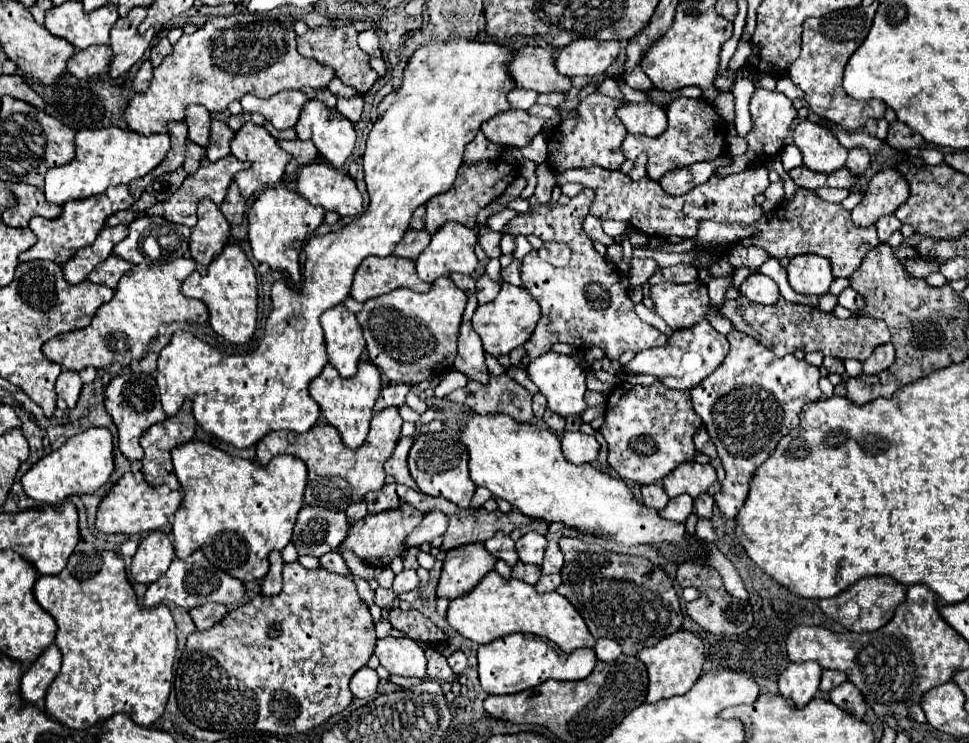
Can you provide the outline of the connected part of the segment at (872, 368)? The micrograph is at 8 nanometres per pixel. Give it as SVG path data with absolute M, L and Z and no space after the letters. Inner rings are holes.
M890 342L882 344L864 362L864 374L878 374L878 372L886 370L892 362L894 362L894 346Z

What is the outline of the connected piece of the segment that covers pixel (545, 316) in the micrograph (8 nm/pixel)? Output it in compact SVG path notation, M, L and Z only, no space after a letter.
M584 188L576 198L570 200L568 206L556 204L550 210L546 204L542 204L538 208L532 208L528 214L518 214L502 230L512 236L534 234L542 242L564 242L572 250L572 258L566 268L554 268L548 262L542 262L536 252L530 252L522 258L522 286L542 308L538 326L528 344L524 344L524 358L528 362L532 362L540 354L546 354L556 342L570 344L576 350L598 346L606 352L608 360L618 360L620 354L624 354L626 350L640 352L652 346L668 344L666 334L636 316L628 292L620 286L620 270L614 262L602 258L594 250L592 240L582 230L582 220L588 214L592 198L594 192L590 188Z

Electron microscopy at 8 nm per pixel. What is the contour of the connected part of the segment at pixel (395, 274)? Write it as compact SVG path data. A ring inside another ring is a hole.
M370 256L356 270L354 284L350 296L358 302L366 302L370 298L382 296L396 288L410 288L414 292L428 292L430 284L418 278L414 260L396 258L396 256Z

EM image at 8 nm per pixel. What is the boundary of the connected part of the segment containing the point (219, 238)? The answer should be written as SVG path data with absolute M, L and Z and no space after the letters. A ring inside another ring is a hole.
M204 198L198 202L198 224L192 228L190 236L190 252L196 260L196 270L204 274L210 262L222 252L224 244L230 236L230 224L226 222L220 208Z

